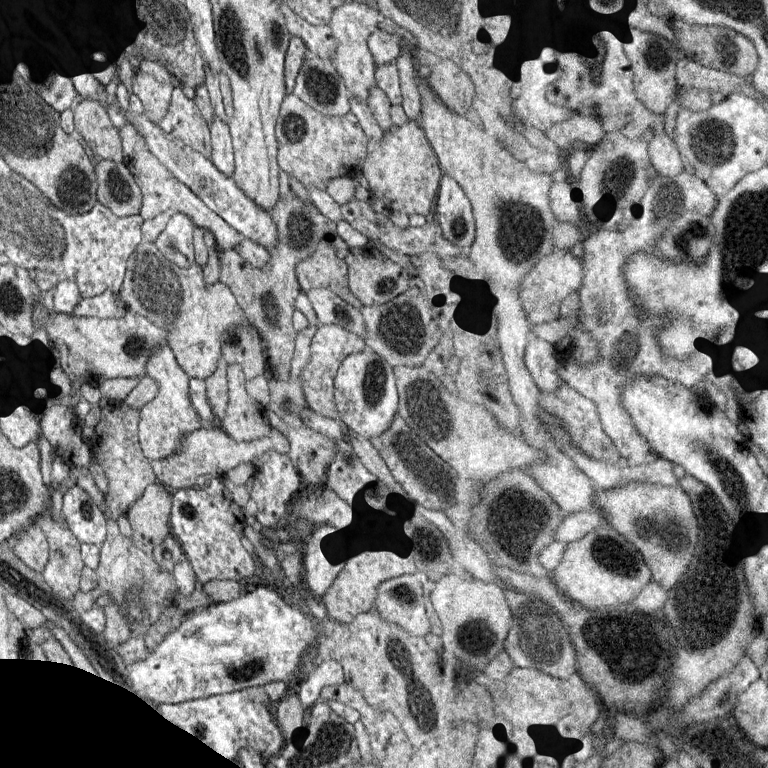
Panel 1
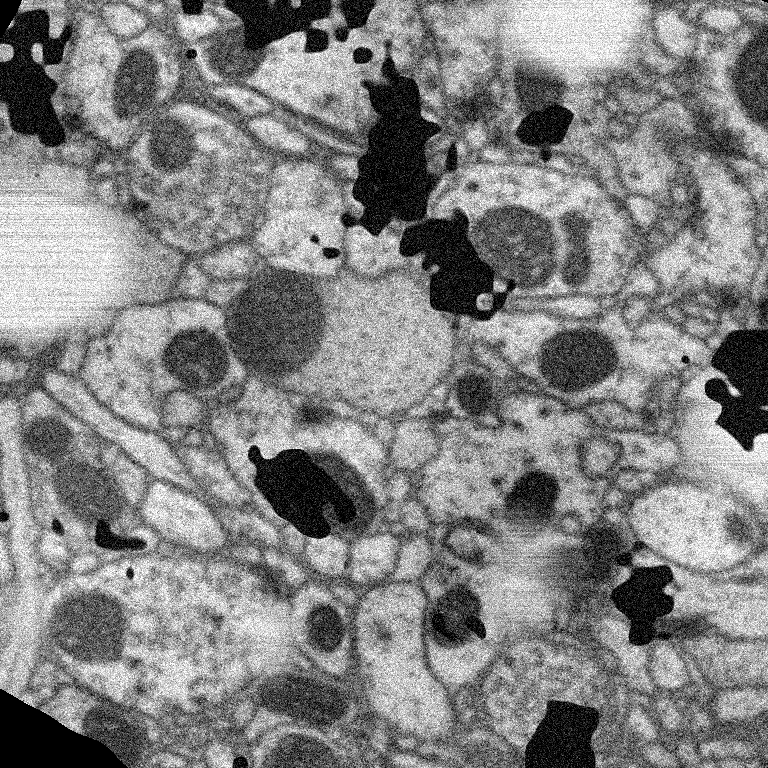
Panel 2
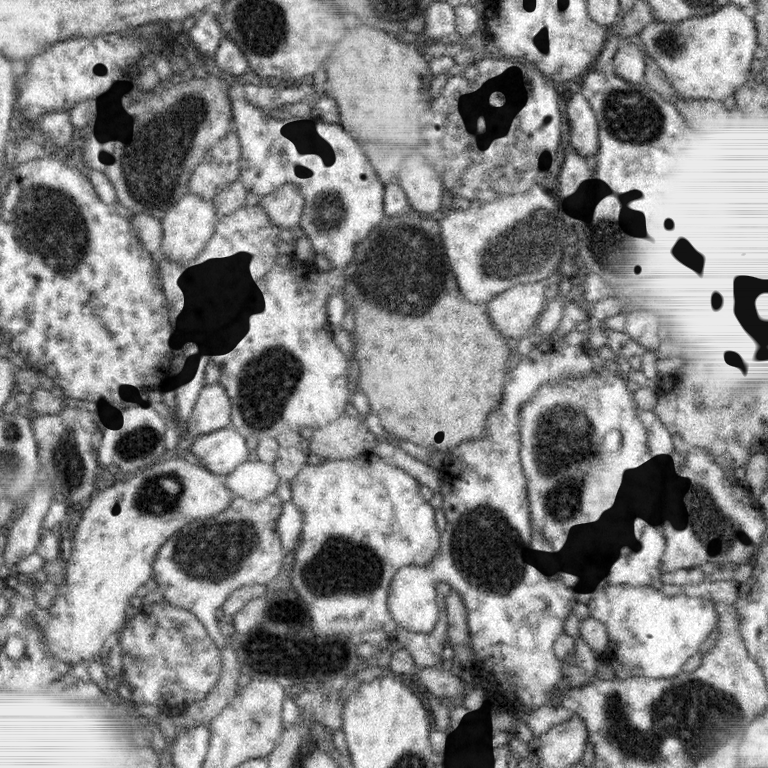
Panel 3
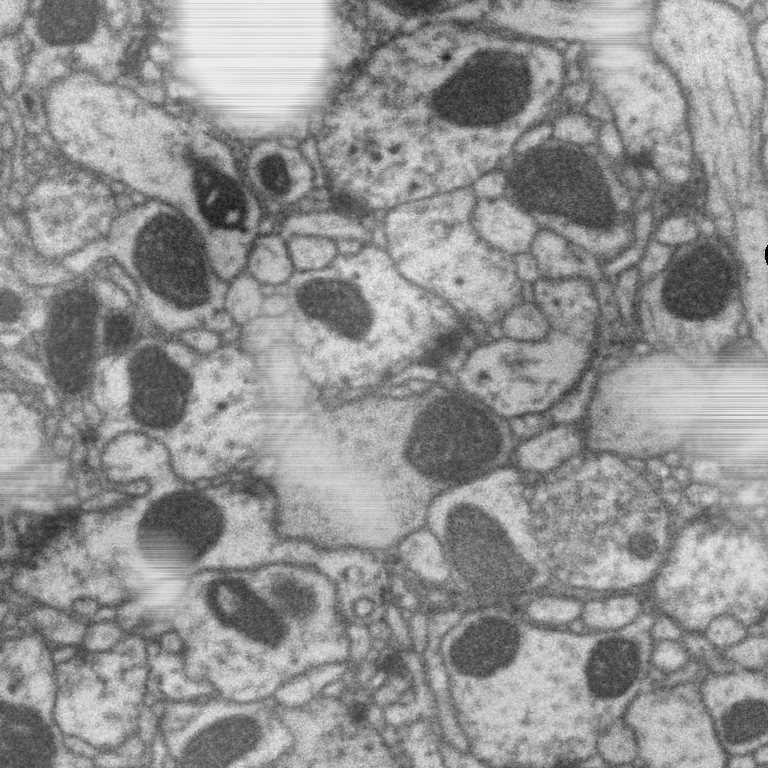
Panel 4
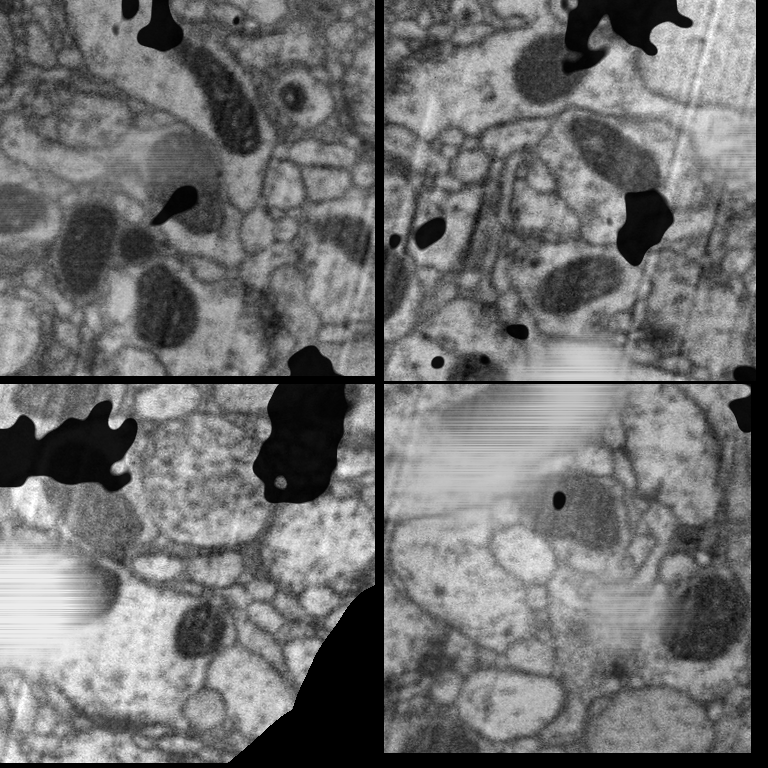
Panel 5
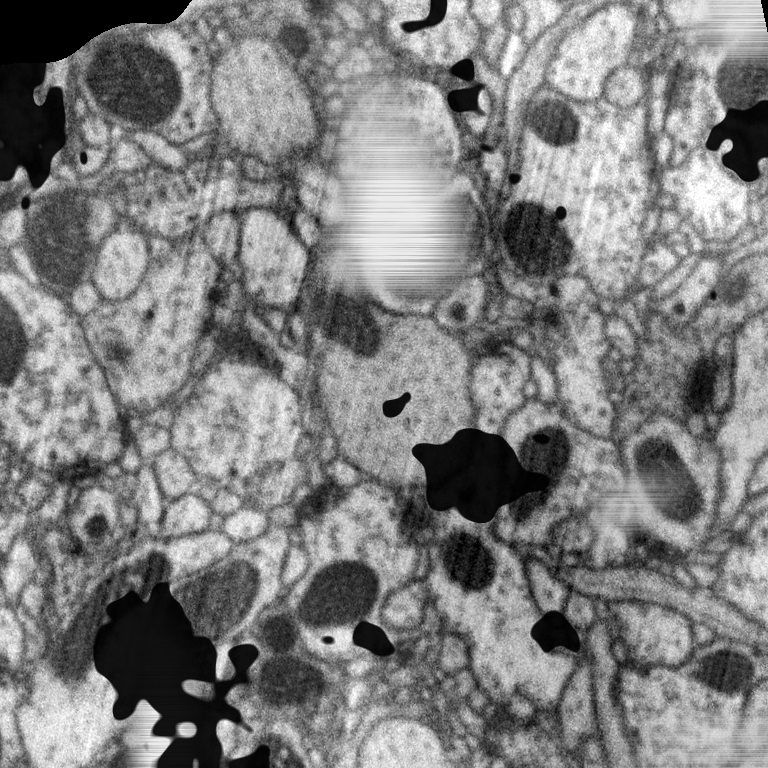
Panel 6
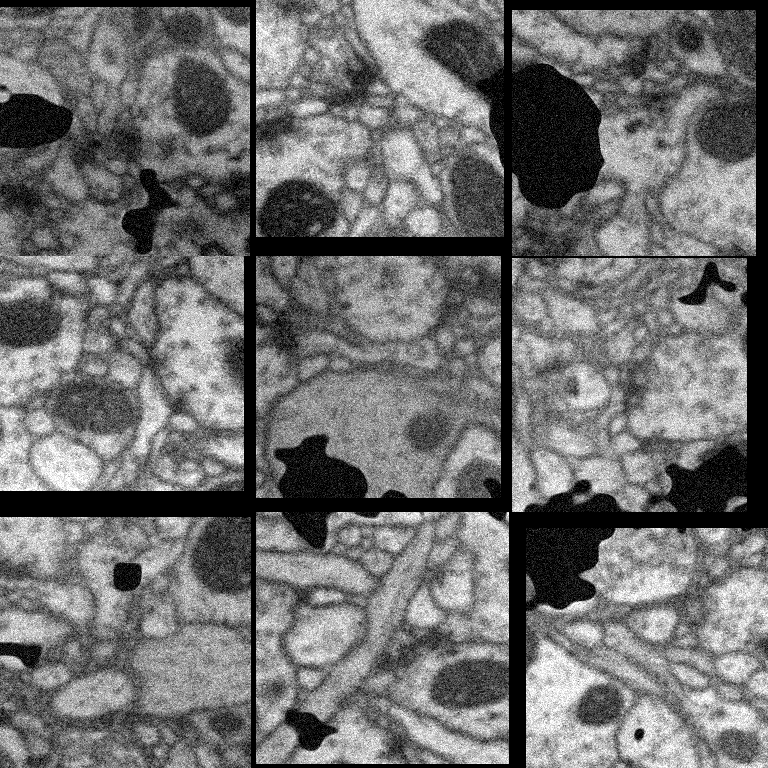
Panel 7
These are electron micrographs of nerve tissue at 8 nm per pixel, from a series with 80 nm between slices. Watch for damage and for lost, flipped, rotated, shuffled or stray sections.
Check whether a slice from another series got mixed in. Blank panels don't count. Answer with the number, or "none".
1

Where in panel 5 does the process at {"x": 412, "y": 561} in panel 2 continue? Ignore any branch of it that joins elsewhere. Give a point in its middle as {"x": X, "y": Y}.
{"x": 256, "y": 234}

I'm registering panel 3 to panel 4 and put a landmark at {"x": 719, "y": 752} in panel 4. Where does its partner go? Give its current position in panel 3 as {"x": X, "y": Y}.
{"x": 725, "y": 18}

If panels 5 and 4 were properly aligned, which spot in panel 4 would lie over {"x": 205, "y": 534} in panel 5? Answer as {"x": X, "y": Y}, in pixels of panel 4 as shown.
{"x": 601, "y": 578}

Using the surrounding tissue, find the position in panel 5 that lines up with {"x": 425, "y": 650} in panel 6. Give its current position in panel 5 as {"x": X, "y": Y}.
{"x": 472, "y": 5}

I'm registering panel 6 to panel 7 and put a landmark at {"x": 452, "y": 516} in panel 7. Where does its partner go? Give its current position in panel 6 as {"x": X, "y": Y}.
{"x": 511, "y": 550}

